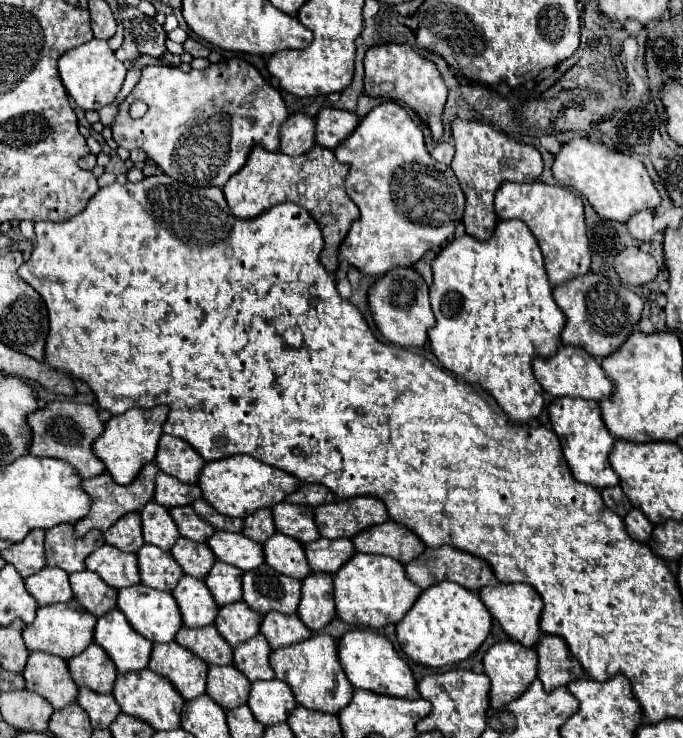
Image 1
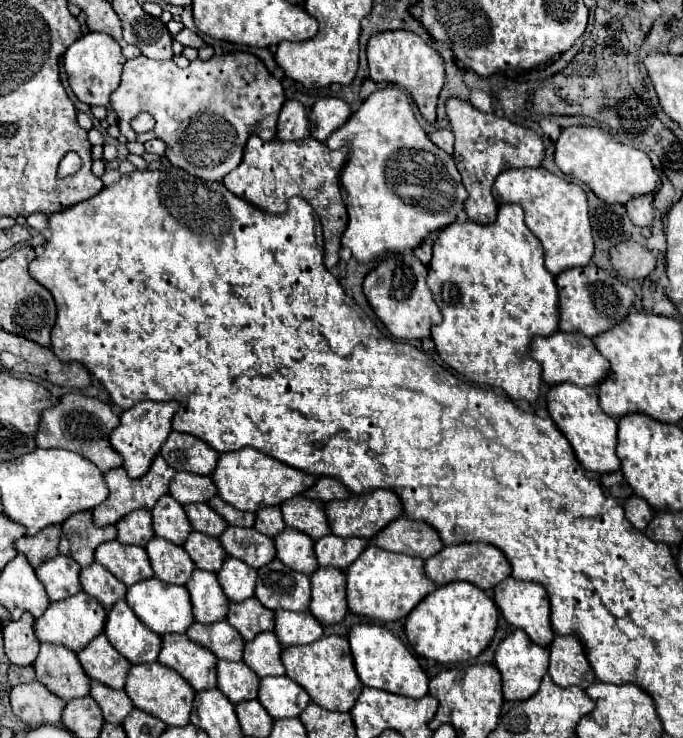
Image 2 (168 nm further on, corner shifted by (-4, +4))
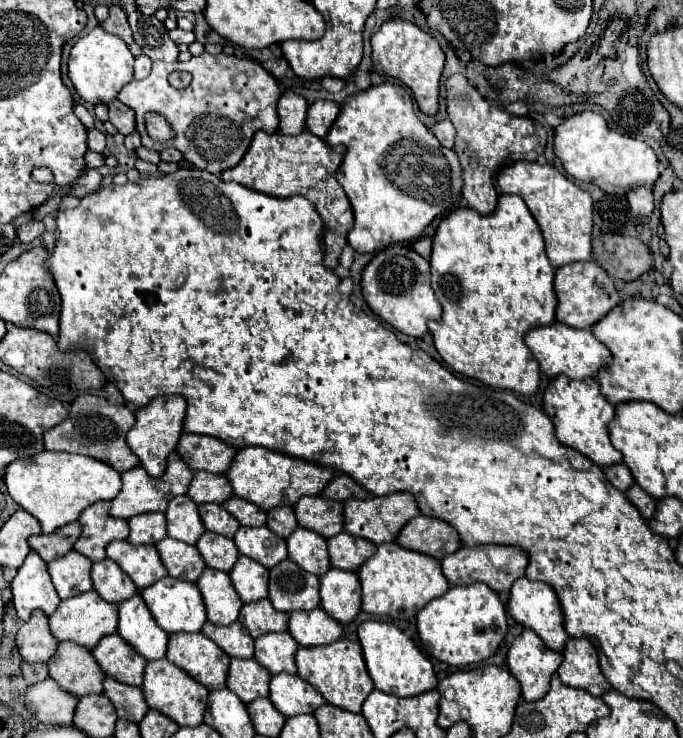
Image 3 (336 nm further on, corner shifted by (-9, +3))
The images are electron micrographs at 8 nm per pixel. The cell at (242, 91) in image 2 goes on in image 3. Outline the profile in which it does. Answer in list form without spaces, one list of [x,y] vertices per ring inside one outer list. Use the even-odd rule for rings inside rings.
[[[201,53],[191,57],[187,63],[155,61],[149,77],[127,83],[117,99],[135,111],[137,131],[141,133],[141,141],[147,149],[161,151],[165,147],[175,147],[183,153],[183,159],[197,169],[223,173],[243,159],[253,135],[259,129],[265,133],[277,133],[279,97],[281,89],[275,77],[267,73],[261,63],[225,53]],[[173,71],[189,71],[193,75],[191,85],[185,89],[173,89],[167,81],[169,73]],[[147,113],[163,115],[175,131],[175,137],[169,141],[153,141],[145,129]]]

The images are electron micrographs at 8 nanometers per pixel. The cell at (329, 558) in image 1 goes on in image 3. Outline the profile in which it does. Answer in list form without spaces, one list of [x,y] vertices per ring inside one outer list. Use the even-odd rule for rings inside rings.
[[[339,533],[327,541],[327,551],[331,559],[331,567],[343,571],[357,571],[373,553],[375,545],[361,537],[351,537],[349,533]]]

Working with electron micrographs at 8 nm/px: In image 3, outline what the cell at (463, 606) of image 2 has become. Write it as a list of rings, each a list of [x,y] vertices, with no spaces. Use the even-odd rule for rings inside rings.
[[[473,583],[465,587],[451,587],[445,595],[429,601],[417,613],[417,633],[423,649],[447,663],[447,665],[469,665],[489,659],[507,633],[505,605],[499,595],[485,583]]]

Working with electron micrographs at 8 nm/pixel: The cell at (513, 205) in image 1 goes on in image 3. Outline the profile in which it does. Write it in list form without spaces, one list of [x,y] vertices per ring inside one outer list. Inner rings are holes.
[[[517,161],[503,167],[497,175],[497,191],[501,195],[519,195],[529,207],[531,215],[541,227],[549,263],[559,269],[575,261],[593,261],[591,235],[593,235],[593,201],[591,195],[579,189],[569,177],[559,173],[553,165],[539,165]]]

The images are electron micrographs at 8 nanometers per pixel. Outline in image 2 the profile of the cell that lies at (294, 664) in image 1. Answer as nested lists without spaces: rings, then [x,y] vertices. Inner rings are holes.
[[[322,636],[314,644],[288,646],[282,650],[282,662],[286,666],[286,674],[306,688],[314,704],[324,706],[326,710],[350,712],[362,692],[362,682],[356,676],[348,640],[342,636]]]

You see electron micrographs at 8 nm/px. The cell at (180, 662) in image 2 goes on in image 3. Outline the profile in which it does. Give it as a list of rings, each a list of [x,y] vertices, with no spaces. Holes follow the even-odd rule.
[[[173,633],[169,635],[167,659],[187,671],[209,691],[223,689],[229,669],[229,657],[203,633]]]

